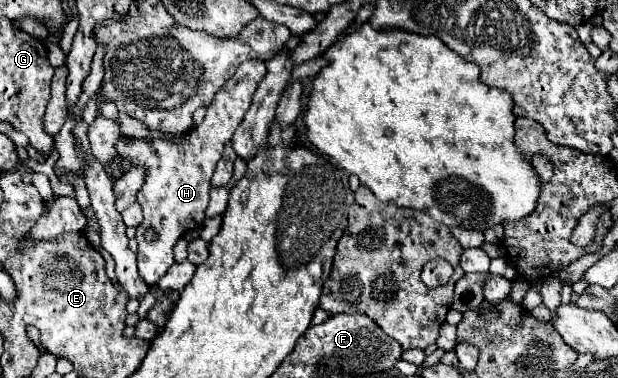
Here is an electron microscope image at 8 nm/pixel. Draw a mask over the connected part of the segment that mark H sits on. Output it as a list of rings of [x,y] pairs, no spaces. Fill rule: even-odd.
[[[248,60],[238,68],[238,72],[220,88],[220,92],[214,96],[212,104],[208,106],[206,118],[200,126],[194,126],[190,134],[186,136],[184,144],[172,144],[168,140],[134,140],[132,144],[126,144],[122,138],[118,142],[118,154],[128,158],[134,166],[142,164],[146,168],[146,184],[138,192],[138,204],[144,210],[144,220],[136,228],[136,240],[138,240],[138,270],[140,276],[148,286],[154,286],[174,264],[172,246],[176,240],[192,228],[194,218],[204,220],[204,212],[208,206],[208,190],[210,190],[210,178],[214,174],[216,162],[222,158],[224,146],[230,142],[230,136],[242,122],[252,94],[256,92],[258,84],[264,78],[264,62],[262,60]],[[148,228],[154,228],[158,232],[158,238],[154,242],[144,240],[144,232]]]

